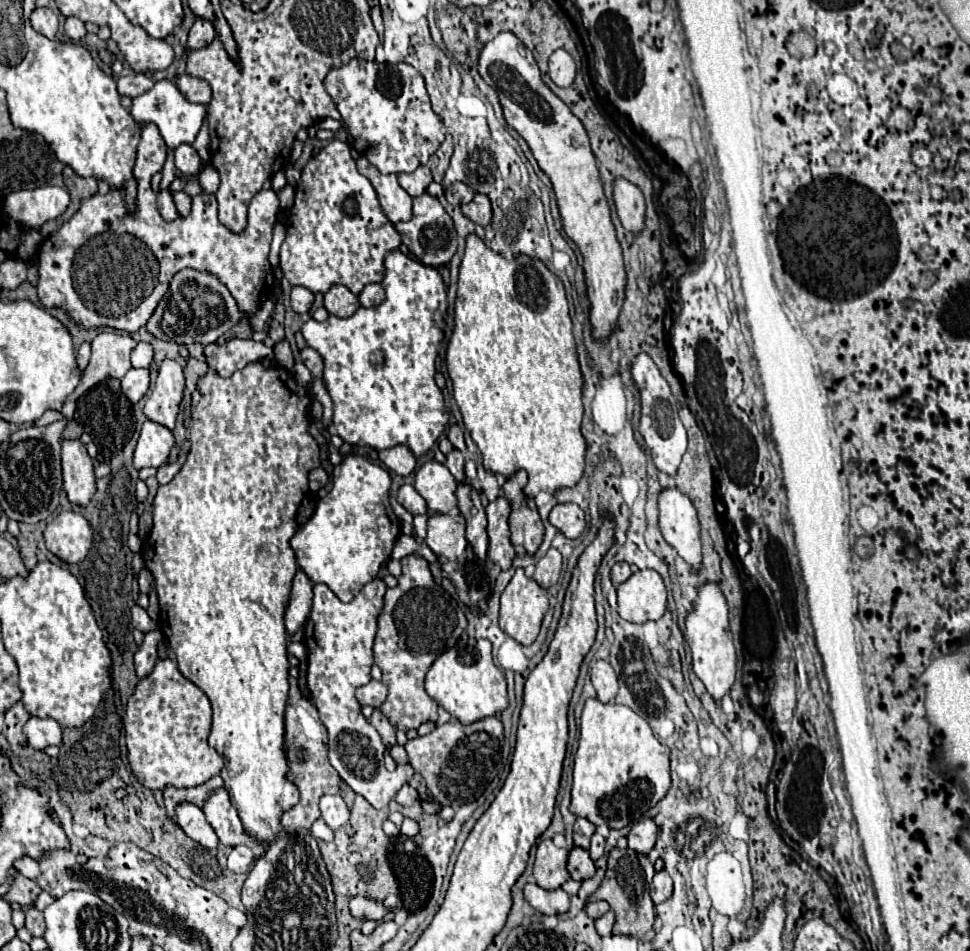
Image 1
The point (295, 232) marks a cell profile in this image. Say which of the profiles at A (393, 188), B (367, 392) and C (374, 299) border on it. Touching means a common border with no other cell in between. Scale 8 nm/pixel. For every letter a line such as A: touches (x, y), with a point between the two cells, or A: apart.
A: touches (375, 192)
B: touches (383, 263)
C: touches (365, 285)

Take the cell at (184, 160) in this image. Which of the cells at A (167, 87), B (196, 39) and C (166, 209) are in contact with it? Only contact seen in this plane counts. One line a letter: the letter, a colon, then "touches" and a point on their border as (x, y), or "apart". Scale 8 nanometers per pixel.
A: touches (181, 144)
B: apart
C: apart

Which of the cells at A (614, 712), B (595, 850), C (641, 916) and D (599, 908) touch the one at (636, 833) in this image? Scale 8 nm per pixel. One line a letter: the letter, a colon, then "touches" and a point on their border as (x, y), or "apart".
A: touches (634, 822)
B: apart
C: touches (633, 850)
D: apart

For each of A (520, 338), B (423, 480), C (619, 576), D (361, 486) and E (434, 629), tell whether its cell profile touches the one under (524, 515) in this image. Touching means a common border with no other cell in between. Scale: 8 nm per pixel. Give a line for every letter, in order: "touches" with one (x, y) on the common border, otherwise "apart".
A: touches (525, 484)
B: apart
C: apart
D: apart
E: apart

